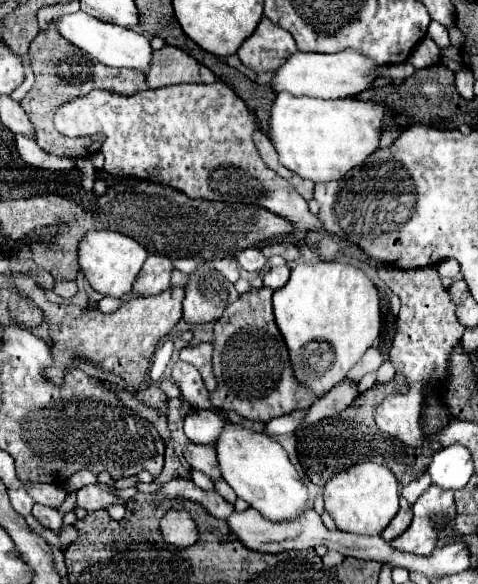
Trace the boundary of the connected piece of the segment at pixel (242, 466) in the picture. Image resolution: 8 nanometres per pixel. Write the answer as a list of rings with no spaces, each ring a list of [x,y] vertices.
[[[228,423],[214,447],[218,453],[218,463],[224,481],[228,481],[236,495],[244,499],[252,509],[260,511],[266,519],[292,519],[306,511],[306,485],[296,473],[282,445],[270,435]]]

